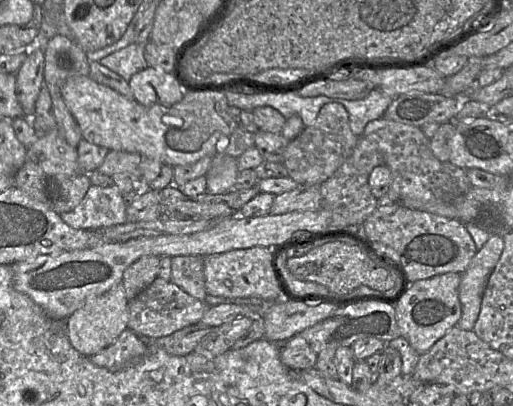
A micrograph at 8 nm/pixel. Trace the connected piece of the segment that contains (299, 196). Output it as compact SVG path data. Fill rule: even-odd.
M320 186L303 187L275 196L270 214L281 215L294 211L315 212L321 209Z

